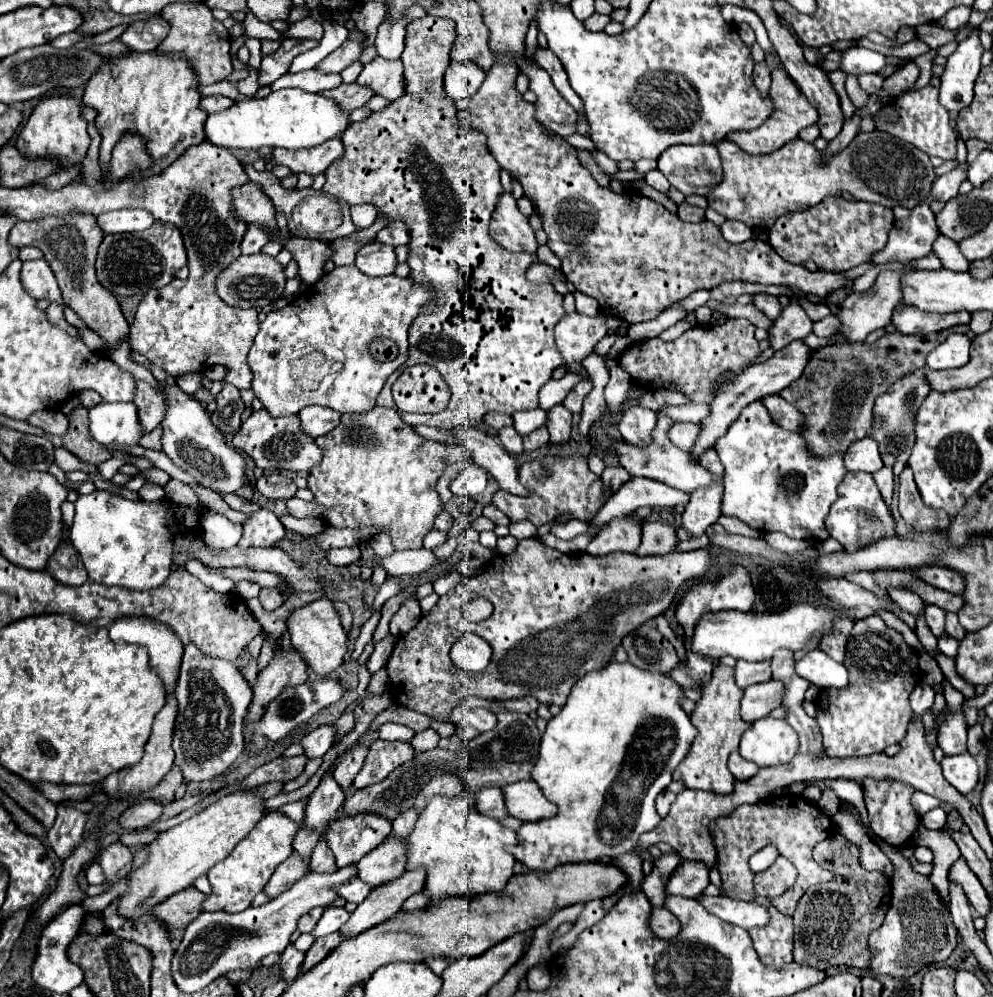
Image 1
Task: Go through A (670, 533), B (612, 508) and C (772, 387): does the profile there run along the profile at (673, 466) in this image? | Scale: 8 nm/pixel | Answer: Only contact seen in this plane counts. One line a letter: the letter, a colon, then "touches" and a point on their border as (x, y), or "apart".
A: apart
B: touches (661, 482)
C: touches (691, 458)

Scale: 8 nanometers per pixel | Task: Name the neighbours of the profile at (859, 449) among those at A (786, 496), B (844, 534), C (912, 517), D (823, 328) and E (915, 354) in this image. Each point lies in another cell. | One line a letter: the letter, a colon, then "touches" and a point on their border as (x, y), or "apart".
A: touches (844, 464)
B: touches (860, 471)
C: apart
D: apart
E: touches (854, 441)

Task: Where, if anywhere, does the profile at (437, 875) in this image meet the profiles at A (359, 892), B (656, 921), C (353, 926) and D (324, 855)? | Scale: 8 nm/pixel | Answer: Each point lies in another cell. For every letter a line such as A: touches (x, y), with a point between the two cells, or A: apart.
A: apart
B: apart
C: touches (425, 874)
D: apart

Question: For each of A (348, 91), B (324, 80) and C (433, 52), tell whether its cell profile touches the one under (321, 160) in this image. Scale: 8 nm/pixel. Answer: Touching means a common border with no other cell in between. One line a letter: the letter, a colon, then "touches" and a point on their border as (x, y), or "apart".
A: apart
B: apart
C: touches (339, 157)

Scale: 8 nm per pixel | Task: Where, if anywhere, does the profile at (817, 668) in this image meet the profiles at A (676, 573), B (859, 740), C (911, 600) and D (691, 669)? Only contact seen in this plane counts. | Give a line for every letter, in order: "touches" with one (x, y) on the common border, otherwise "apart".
A: apart
B: touches (839, 687)
C: apart
D: apart

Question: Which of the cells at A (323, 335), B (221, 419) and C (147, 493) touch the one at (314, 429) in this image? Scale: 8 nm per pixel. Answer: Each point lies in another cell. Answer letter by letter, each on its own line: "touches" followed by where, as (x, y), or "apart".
A: touches (321, 406)
B: apart
C: apart

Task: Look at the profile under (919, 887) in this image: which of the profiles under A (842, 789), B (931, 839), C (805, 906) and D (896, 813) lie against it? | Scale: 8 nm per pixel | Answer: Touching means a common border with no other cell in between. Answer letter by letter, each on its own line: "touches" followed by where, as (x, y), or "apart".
A: touches (860, 815)
B: touches (937, 891)
C: touches (868, 938)
D: touches (882, 838)

